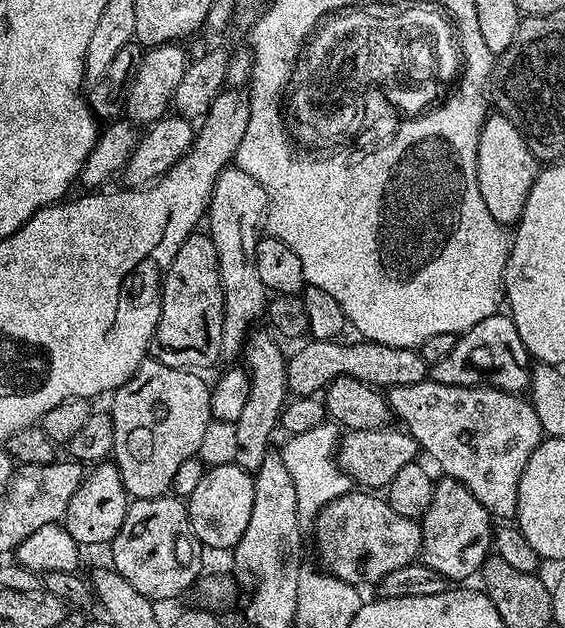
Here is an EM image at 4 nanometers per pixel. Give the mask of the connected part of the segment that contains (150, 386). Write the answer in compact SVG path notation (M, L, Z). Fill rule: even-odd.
M146 360L142 362L141 367L131 376L131 380L127 380L118 390L113 391L111 401L111 413L113 423L115 424L115 444L111 455L112 461L115 463L119 476L125 485L125 491L128 492L130 499L134 498L164 498L172 491L173 481L175 480L175 472L186 462L192 458L198 457L201 445L205 442L205 433L209 430L209 421L214 421L213 413L213 395L211 393L210 383L204 382L200 373L192 370L180 370L179 368L171 368L167 364L156 360Z

